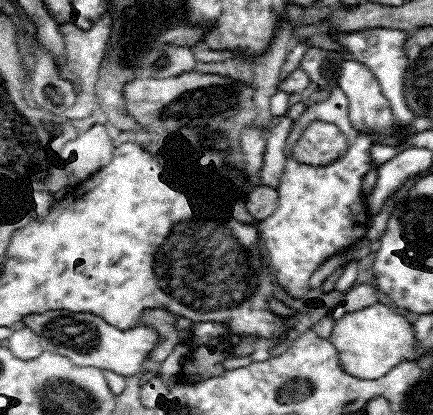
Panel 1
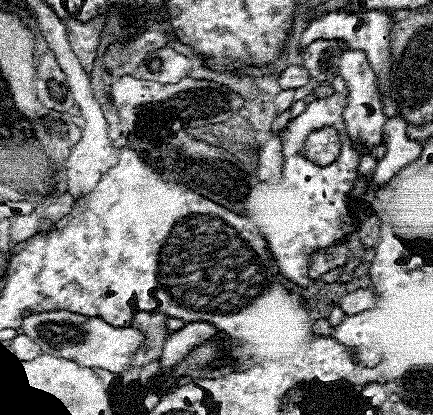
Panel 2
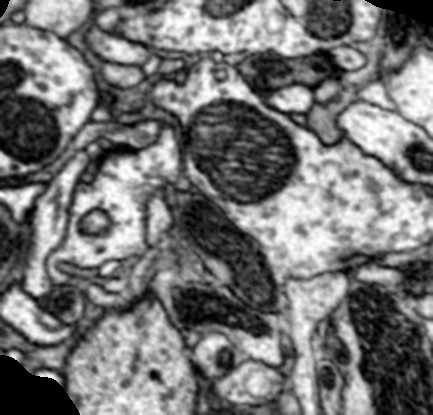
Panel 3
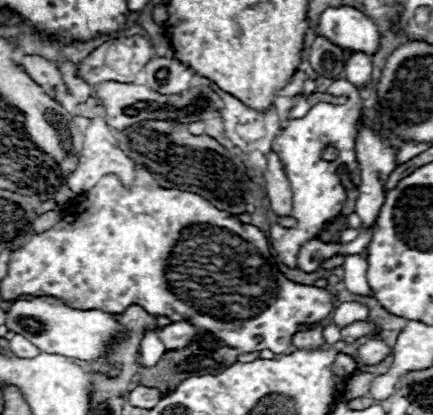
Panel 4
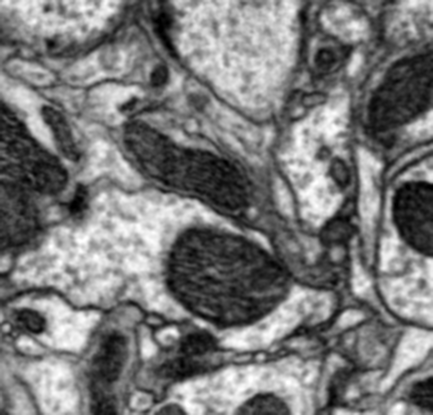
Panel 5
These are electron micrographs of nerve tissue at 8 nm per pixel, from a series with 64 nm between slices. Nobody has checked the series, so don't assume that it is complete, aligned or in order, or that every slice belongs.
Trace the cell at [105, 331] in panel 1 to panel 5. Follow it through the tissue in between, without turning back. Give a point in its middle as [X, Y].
[47, 316]

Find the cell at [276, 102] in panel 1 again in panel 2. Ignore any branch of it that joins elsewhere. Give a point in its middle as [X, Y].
[284, 100]

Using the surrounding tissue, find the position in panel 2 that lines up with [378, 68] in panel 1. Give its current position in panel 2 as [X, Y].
[373, 55]

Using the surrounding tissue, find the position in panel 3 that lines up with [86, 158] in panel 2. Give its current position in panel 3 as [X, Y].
[320, 306]

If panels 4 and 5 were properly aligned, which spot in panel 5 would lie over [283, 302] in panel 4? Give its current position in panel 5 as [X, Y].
[285, 304]

